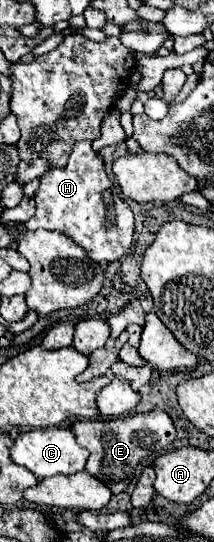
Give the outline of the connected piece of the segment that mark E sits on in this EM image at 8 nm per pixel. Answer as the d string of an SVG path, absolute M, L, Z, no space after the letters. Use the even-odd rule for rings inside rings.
M153 410L147 414L135 414L111 420L77 420L73 424L73 434L77 442L91 452L85 470L97 476L113 494L125 492L135 478L135 468L143 458L151 454L163 454L171 448L175 440L175 424L163 410Z

